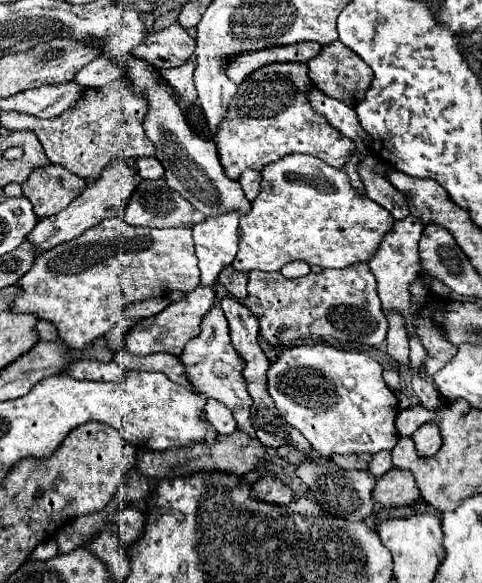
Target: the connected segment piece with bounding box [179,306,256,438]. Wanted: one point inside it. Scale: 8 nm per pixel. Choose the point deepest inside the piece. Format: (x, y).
(214, 368)

